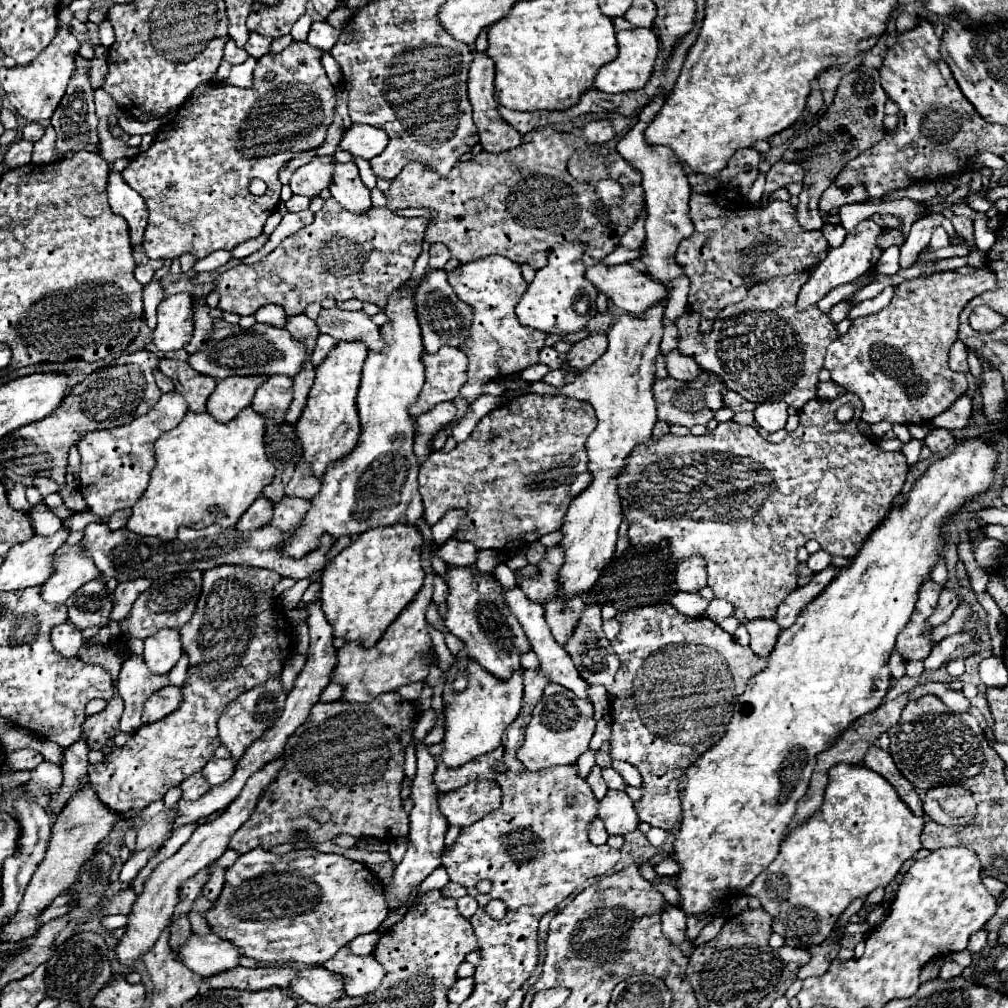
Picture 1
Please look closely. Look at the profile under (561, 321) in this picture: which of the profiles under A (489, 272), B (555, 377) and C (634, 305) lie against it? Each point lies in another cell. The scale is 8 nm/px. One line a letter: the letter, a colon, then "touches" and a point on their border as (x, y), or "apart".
A: touches (518, 318)
B: apart
C: touches (589, 281)

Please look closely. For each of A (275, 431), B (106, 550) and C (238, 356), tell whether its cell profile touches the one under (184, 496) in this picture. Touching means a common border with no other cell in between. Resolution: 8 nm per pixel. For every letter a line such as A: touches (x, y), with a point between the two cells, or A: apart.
A: touches (266, 454)
B: touches (177, 531)
C: apart

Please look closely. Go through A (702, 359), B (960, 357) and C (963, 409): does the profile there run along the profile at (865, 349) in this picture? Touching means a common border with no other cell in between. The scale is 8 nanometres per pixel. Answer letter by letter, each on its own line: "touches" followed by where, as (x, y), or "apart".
A: touches (826, 350)
B: touches (948, 362)
C: touches (948, 406)

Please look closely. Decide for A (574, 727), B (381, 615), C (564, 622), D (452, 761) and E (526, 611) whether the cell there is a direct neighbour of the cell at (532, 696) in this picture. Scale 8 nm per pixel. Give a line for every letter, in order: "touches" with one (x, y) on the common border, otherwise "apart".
A: touches (541, 695)
B: apart
C: apart
D: touches (523, 689)
E: touches (545, 675)

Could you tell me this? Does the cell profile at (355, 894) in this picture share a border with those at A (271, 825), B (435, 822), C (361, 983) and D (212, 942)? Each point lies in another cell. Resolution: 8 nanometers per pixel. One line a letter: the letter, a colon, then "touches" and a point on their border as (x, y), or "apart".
A: touches (254, 848)
B: touches (384, 898)
C: touches (334, 954)
D: touches (227, 939)

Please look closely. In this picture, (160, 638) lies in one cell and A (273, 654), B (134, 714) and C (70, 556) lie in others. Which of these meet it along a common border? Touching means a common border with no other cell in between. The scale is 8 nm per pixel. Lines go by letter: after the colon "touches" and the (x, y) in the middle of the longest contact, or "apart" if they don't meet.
A: touches (180, 642)
B: touches (149, 669)
C: apart

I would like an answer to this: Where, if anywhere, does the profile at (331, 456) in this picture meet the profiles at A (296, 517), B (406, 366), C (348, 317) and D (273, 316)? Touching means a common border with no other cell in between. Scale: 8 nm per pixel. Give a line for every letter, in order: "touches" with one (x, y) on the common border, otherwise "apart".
A: apart
B: touches (358, 418)
C: touches (355, 341)
D: apart

